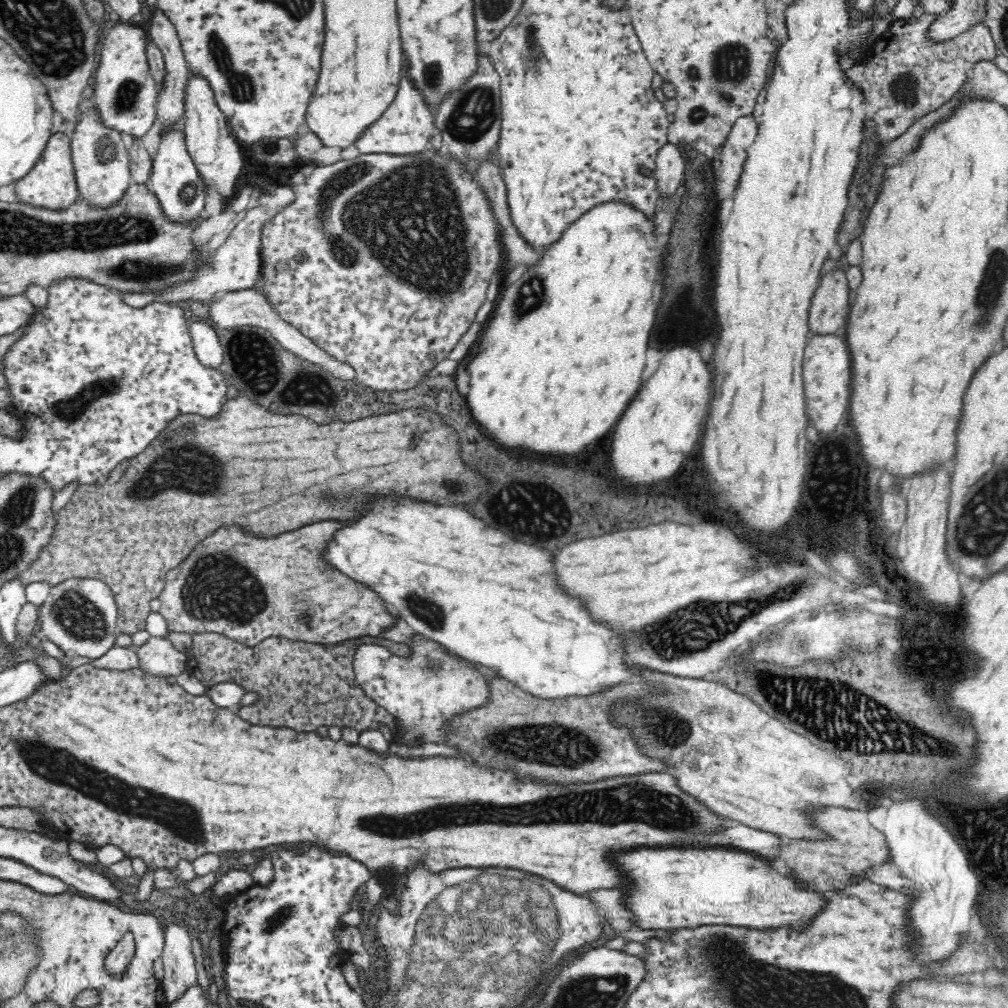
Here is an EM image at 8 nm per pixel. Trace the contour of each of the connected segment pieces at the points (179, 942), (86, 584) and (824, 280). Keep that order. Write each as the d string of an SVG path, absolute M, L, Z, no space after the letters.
M168 919L160 920L164 935L161 961L163 966L162 987L166 1002L179 997L190 984L196 984L197 973L191 947L191 935L182 925Z
M70 578L53 586L48 598L39 605L41 632L68 655L98 658L118 637L117 605L111 588L101 580Z
M834 268L821 277L817 294L810 304L810 330L834 334L846 326L850 314L850 286L846 271Z

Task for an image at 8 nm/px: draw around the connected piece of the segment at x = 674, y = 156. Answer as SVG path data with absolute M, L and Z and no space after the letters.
M667 142L658 149L655 163L654 175L658 179L660 194L674 195L676 189L684 182L686 162L684 162L683 151L680 147Z

